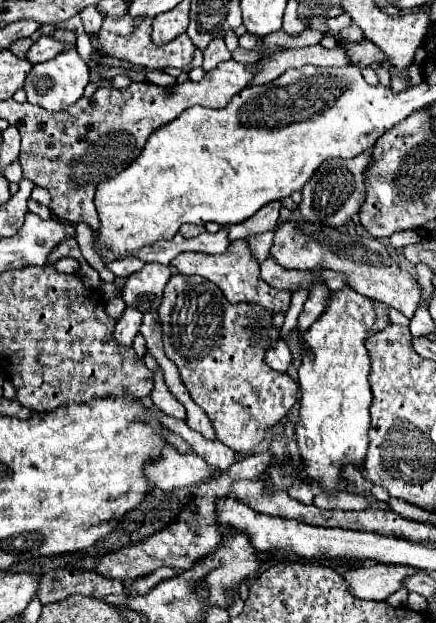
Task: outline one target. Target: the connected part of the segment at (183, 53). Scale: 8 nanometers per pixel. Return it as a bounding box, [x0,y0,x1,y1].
[98,13,196,69]

